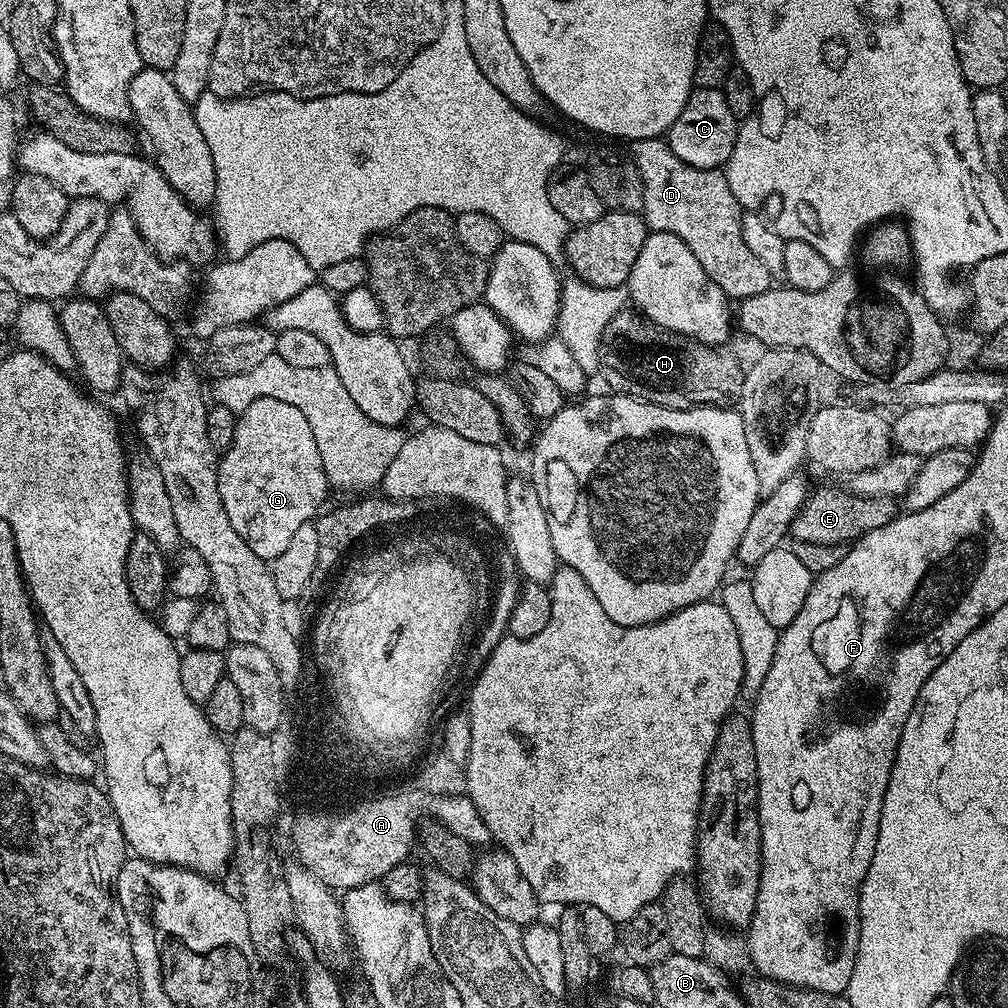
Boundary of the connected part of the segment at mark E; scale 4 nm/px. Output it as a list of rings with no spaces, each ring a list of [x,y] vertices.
[[[820,488],[804,501],[804,508],[798,512],[790,533],[795,542],[818,542],[819,544],[848,544],[861,540],[870,530],[886,526],[898,515],[898,504],[887,496],[862,498],[840,488]]]

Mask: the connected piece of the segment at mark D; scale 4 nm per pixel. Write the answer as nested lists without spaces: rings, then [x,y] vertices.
[[[667,139],[633,140],[630,144],[630,155],[636,163],[638,174],[642,178],[644,191],[644,211],[642,213],[645,224],[654,232],[674,234],[690,246],[694,258],[698,258],[698,266],[710,274],[713,282],[725,292],[733,301],[739,302],[746,298],[754,298],[754,294],[762,294],[773,287],[774,279],[762,260],[746,246],[743,237],[743,220],[745,213],[740,207],[738,198],[734,198],[734,190],[730,190],[727,175],[719,168],[699,168],[690,166],[670,150]]]

